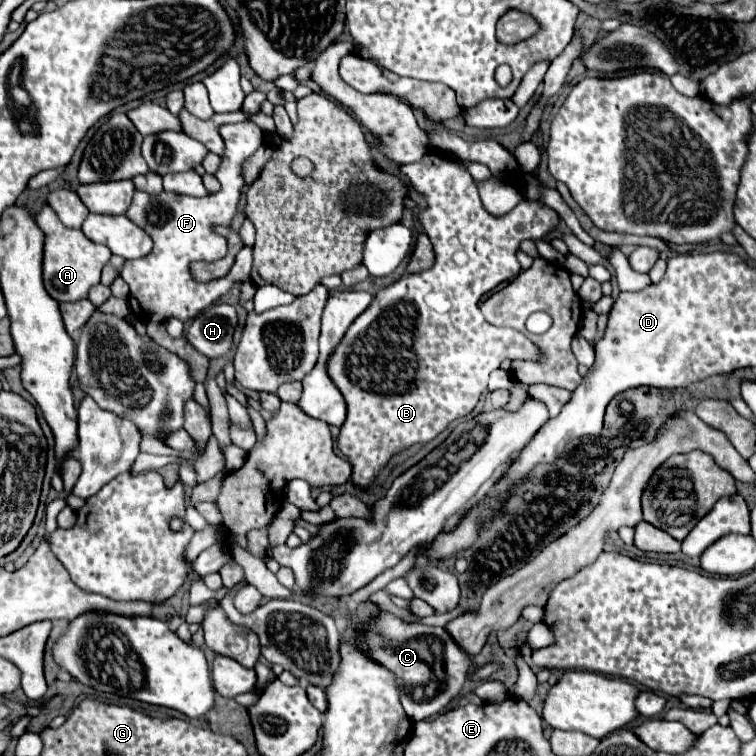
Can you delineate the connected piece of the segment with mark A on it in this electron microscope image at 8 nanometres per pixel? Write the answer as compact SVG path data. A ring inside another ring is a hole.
M43 205L35 215L37 227L45 233L45 255L43 255L43 283L47 293L55 301L79 301L87 297L87 291L99 283L103 265L111 259L111 251L105 245L97 245L87 239L79 229L67 229L57 213Z

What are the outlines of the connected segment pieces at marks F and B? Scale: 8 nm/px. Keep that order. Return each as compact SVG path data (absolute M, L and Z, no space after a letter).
M251 121L221 125L219 135L225 139L225 151L221 155L221 165L217 169L217 177L221 183L219 193L207 197L187 197L169 191L161 191L159 195L135 191L133 201L125 213L153 239L153 249L149 255L125 261L121 269L123 281L131 287L133 315L143 323L149 321L165 323L173 317L187 323L199 311L207 309L209 305L213 305L213 301L225 295L237 281L241 283L249 279L251 249L241 249L241 253L235 257L235 265L223 279L215 279L211 283L195 283L189 275L189 261L217 261L227 255L227 241L221 235L213 233L211 225L231 223L241 197L241 187L245 185L241 165L263 145L263 131Z
M429 147L421 161L399 165L399 171L427 201L427 209L419 213L419 223L431 239L435 263L427 271L403 275L393 285L381 289L371 301L371 307L351 323L341 343L327 359L327 375L347 403L347 419L337 435L337 445L353 465L351 481L365 491L375 483L375 477L393 455L415 443L435 439L451 421L469 415L481 393L487 389L489 373L499 369L505 359L541 359L539 347L517 329L489 325L479 311L479 301L487 291L493 291L499 283L509 281L519 273L519 261L515 255L523 239L545 239L559 225L559 215L551 207L527 199L503 219L487 215L469 171L437 147Z

